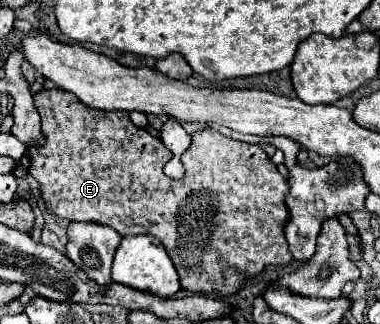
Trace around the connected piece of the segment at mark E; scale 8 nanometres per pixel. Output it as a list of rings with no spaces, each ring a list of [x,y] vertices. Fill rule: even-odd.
[[[58,88],[38,92],[34,96],[34,104],[36,104],[36,110],[38,110],[40,118],[42,118],[42,132],[46,136],[46,144],[42,148],[32,148],[30,150],[30,170],[28,172],[40,182],[40,190],[42,190],[42,198],[46,202],[46,208],[52,214],[56,214],[58,218],[64,218],[68,222],[98,222],[98,224],[114,228],[120,236],[130,236],[130,234],[152,234],[152,236],[156,236],[164,244],[170,260],[174,262],[174,268],[176,268],[176,272],[180,276],[182,290],[188,292],[188,294],[190,292],[206,292],[204,288],[210,288],[210,292],[214,292],[218,296],[230,296],[230,294],[238,292],[238,288],[246,282],[246,278],[252,278],[252,276],[260,274],[266,266],[270,266],[270,264],[284,266],[284,264],[288,264],[292,260],[288,244],[286,244],[286,238],[284,238],[284,224],[286,224],[286,206],[284,206],[286,178],[278,172],[278,168],[272,164],[270,156],[260,146],[226,138],[224,134],[220,134],[214,128],[204,128],[204,130],[192,134],[192,144],[182,154],[182,164],[186,168],[184,178],[182,180],[172,180],[172,178],[168,178],[162,172],[164,164],[172,158],[172,152],[162,144],[162,140],[154,138],[148,130],[136,128],[130,122],[128,112],[104,112],[104,110],[90,108],[90,106],[82,104],[72,92],[62,92]]]

